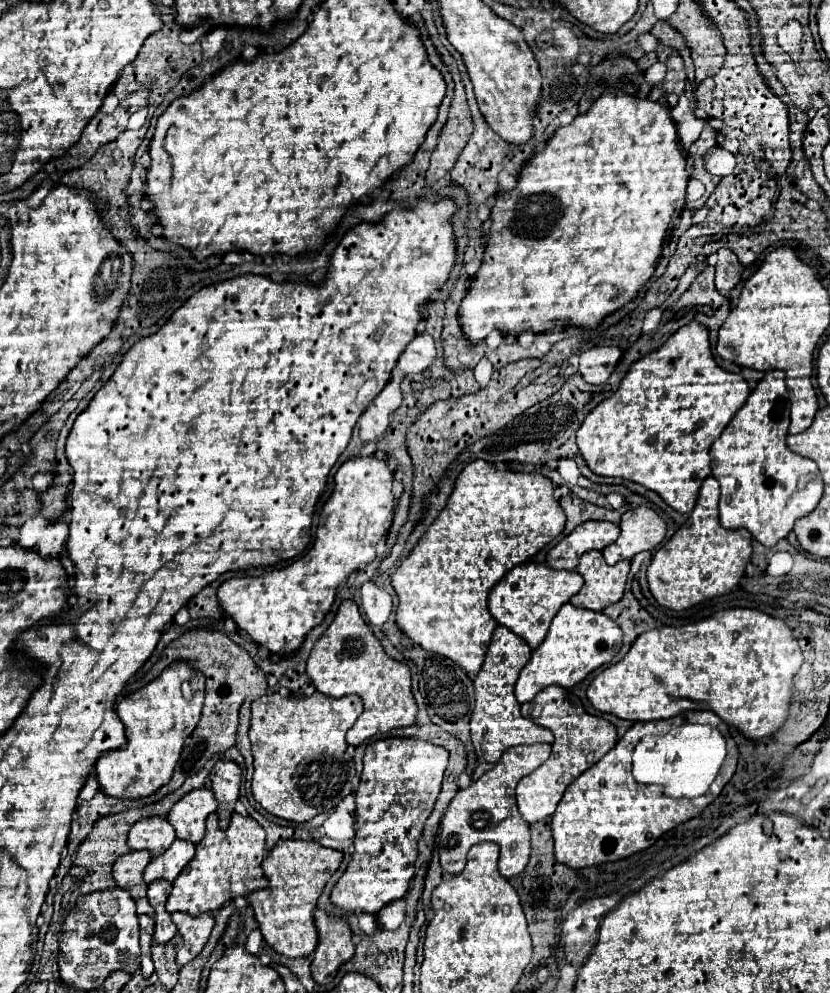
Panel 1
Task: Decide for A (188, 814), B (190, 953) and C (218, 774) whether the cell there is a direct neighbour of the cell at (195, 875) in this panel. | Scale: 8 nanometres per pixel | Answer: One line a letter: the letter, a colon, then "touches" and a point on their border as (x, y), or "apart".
A: touches (205, 830)
B: touches (191, 914)
C: touches (227, 826)

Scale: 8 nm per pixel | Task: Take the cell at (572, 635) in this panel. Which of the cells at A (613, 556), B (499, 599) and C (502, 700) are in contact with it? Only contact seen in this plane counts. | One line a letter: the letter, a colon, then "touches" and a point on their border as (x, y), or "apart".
A: apart
B: touches (550, 624)
C: touches (518, 677)

